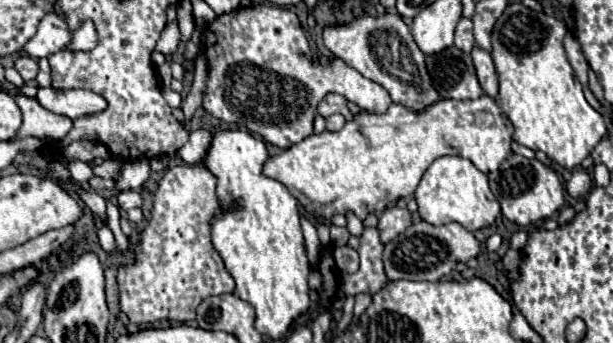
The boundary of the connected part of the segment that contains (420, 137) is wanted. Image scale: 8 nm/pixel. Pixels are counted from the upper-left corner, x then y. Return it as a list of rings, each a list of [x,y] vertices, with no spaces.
[[[483,94],[477,100],[437,100],[421,112],[415,112],[403,104],[391,104],[385,114],[373,114],[369,110],[361,110],[349,120],[341,132],[323,132],[311,134],[299,144],[293,144],[279,156],[271,156],[265,164],[265,174],[283,182],[289,192],[303,204],[303,208],[313,214],[317,220],[327,220],[333,214],[345,214],[347,210],[355,212],[357,218],[365,220],[367,214],[381,214],[391,202],[411,196],[421,176],[429,168],[431,160],[457,154],[471,160],[481,172],[497,170],[509,156],[513,144],[513,124],[491,96]]]

